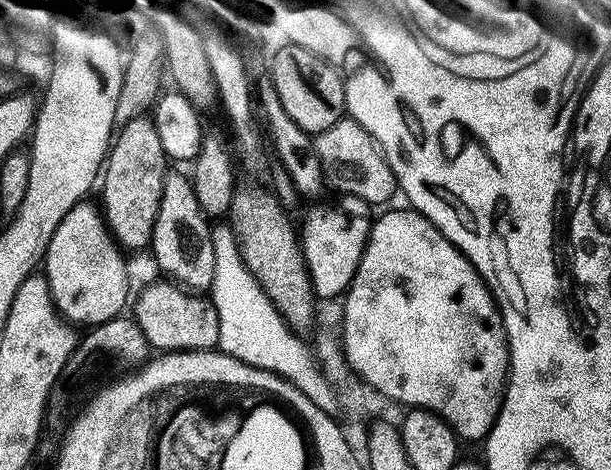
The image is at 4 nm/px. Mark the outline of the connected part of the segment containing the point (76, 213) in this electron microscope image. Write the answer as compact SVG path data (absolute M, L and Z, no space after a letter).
M81 203L75 205L62 223L58 223L58 231L54 231L54 239L50 239L50 247L42 258L42 273L48 279L48 290L56 311L65 321L73 326L95 327L121 316L125 312L124 304L128 301L128 269L124 266L125 254L120 245L113 240L105 225L103 212L94 204Z

